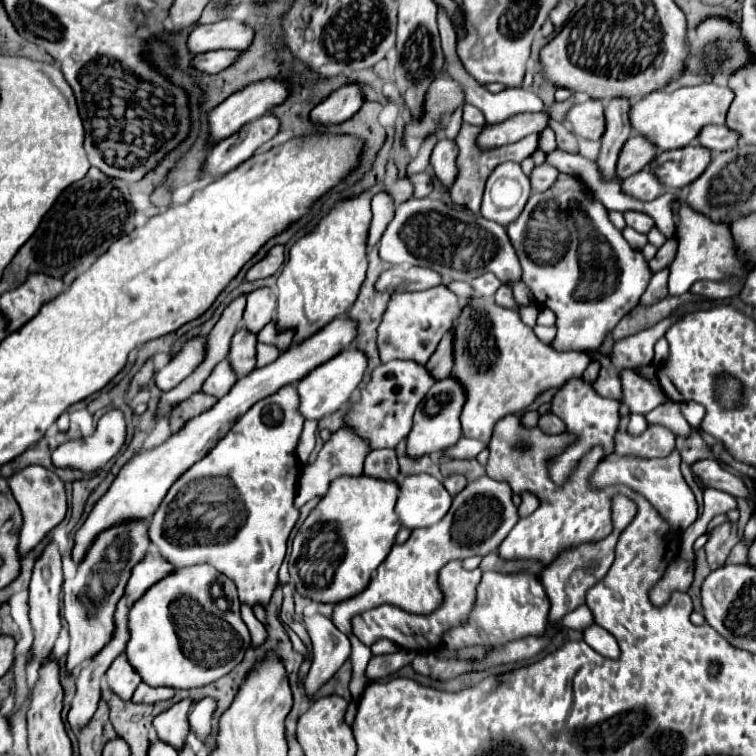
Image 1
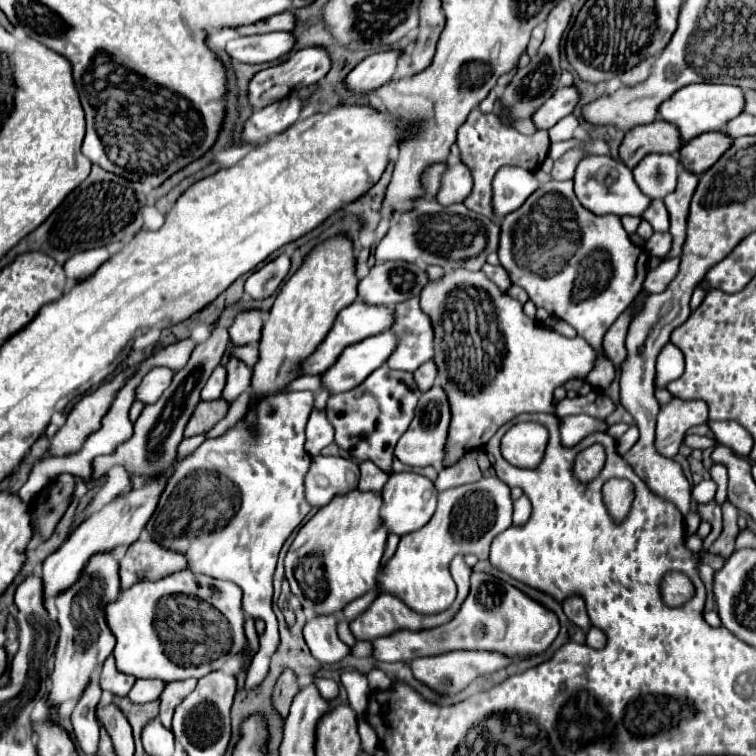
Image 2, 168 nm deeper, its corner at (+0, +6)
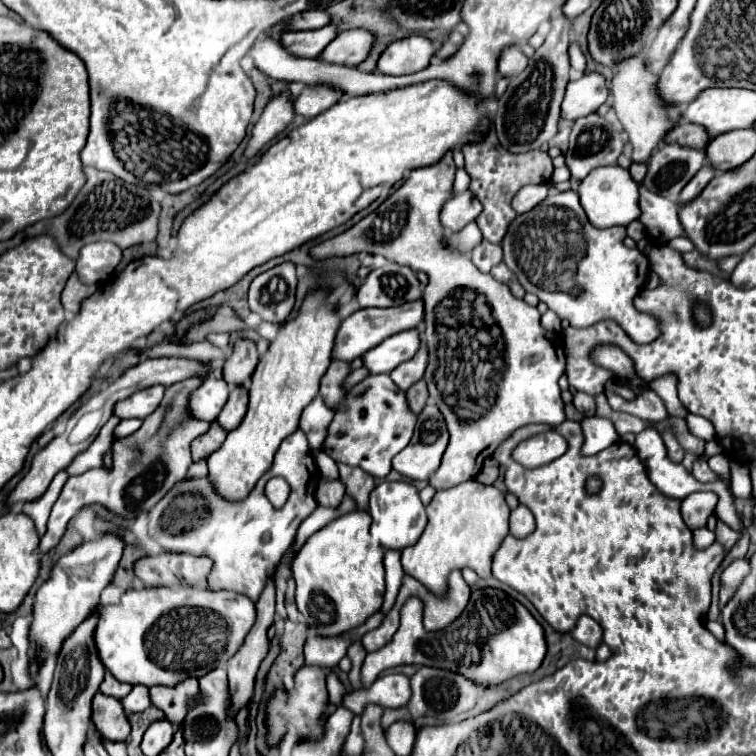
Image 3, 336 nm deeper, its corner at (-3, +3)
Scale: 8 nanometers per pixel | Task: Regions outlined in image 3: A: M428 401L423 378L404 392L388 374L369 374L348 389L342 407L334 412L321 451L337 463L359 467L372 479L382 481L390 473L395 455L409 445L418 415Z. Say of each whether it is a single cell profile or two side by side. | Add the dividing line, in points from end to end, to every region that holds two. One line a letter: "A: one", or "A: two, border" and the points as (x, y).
A: two, border (406, 392), (406, 404), (417, 416)

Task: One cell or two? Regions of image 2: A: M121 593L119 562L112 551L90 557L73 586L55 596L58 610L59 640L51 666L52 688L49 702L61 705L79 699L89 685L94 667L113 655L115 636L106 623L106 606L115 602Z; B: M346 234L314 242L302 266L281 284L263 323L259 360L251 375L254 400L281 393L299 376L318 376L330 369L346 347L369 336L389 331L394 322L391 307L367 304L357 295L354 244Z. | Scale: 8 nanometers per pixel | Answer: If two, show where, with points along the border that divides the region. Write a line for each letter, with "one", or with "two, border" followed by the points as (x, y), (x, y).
A: one
B: two, border (358, 299), (344, 307), (336, 315), (327, 334), (311, 354), (299, 365), (299, 375)

